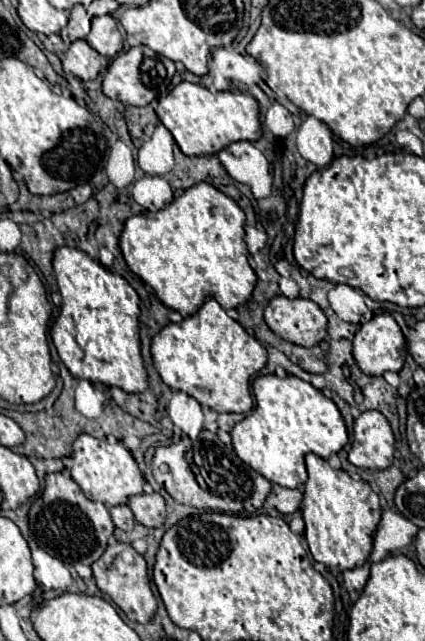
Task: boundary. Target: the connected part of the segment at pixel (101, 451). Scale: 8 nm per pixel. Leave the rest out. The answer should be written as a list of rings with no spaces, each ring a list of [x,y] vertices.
[[[83,433],[73,443],[71,459],[71,477],[91,501],[101,501],[105,505],[123,505],[131,495],[143,493],[143,475],[137,469],[133,455],[123,445],[111,445]]]

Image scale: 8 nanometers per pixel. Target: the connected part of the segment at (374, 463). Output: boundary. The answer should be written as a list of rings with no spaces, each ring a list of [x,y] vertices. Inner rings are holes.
[[[379,411],[361,413],[353,425],[353,449],[349,453],[349,461],[361,469],[387,469],[393,463],[393,453],[395,453],[395,437],[385,415]]]

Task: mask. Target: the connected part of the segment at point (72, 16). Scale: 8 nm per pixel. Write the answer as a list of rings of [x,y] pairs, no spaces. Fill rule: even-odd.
[[[75,5],[69,13],[69,23],[67,27],[61,31],[61,37],[65,43],[71,43],[75,39],[83,39],[89,33],[91,27],[91,19],[85,13],[83,5]]]

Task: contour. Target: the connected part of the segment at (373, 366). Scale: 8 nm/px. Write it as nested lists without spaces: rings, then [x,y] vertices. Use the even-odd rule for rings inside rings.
[[[389,313],[375,315],[355,333],[353,357],[365,375],[401,371],[405,355],[405,337]]]

